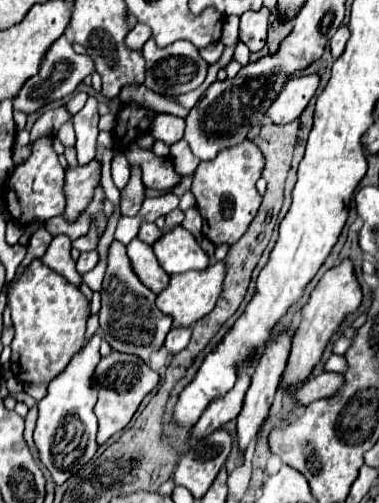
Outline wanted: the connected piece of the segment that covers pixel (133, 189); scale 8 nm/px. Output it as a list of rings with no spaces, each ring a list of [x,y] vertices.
[[[131,167],[129,182],[121,190],[120,211],[122,216],[137,216],[143,200],[145,200],[145,186],[143,186],[141,170],[137,167]]]

